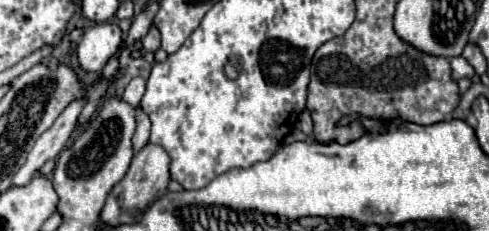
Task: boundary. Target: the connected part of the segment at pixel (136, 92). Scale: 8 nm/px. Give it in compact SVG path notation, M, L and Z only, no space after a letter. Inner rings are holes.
M134 78L131 80L128 86L126 86L122 100L124 100L124 102L128 102L130 106L134 106L134 108L136 108L136 106L140 104L140 100L142 100L145 90L146 82L144 82L142 78Z

